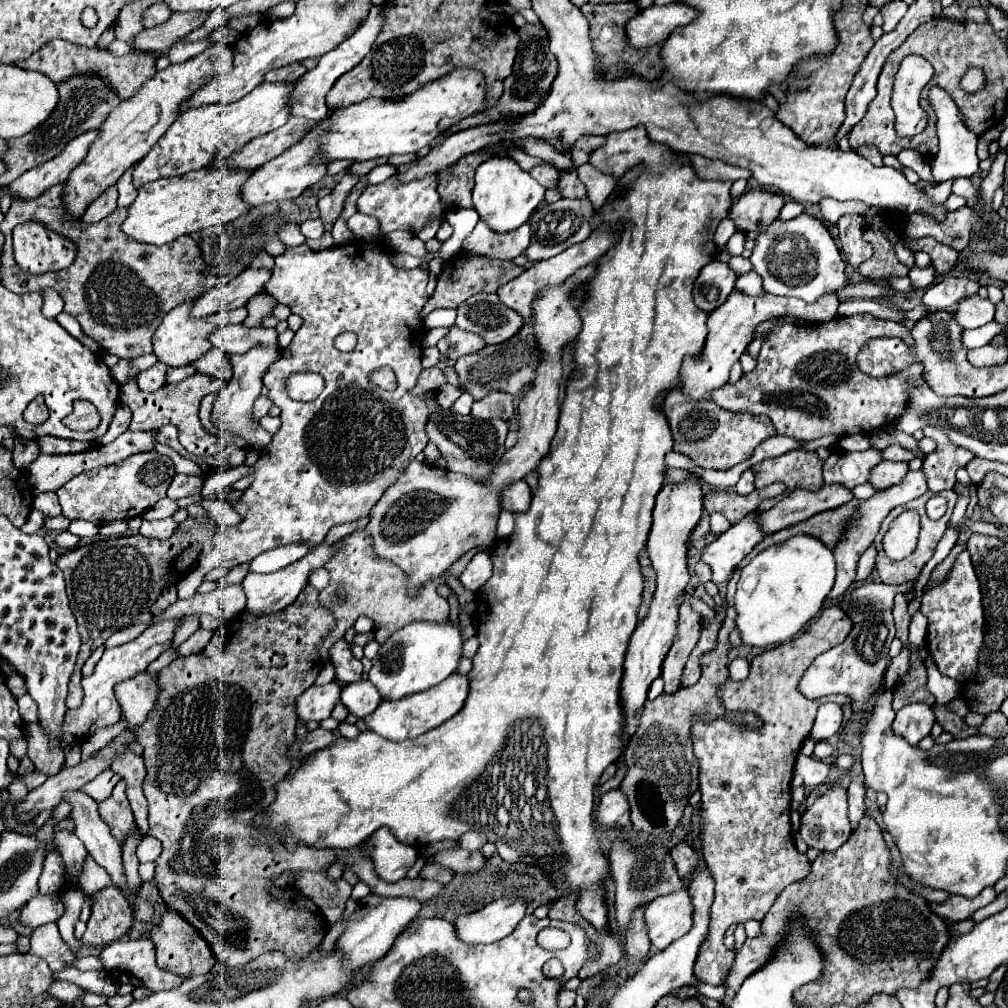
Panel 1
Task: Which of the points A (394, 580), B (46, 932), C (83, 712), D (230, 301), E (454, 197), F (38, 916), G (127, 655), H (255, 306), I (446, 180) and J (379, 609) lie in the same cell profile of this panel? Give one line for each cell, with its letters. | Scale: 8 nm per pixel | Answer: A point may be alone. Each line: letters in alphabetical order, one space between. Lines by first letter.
A J
B
C G
D
E I
F
H

